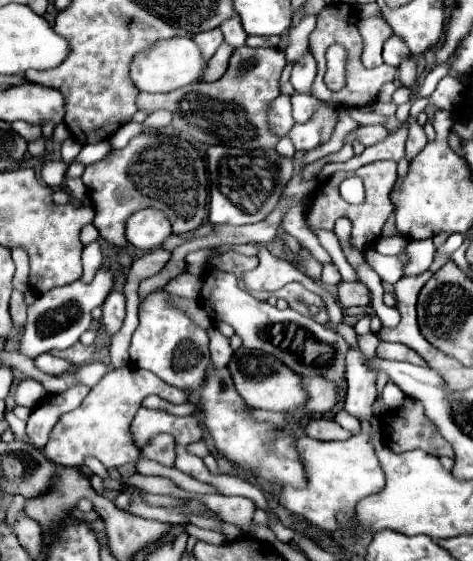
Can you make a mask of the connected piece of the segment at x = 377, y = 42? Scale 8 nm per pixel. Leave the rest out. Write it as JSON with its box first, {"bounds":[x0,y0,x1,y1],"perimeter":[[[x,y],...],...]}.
{"bounds":[357,17,393,68],"perimeter":[[[381,17],[361,18],[357,22],[357,28],[363,39],[363,65],[366,68],[381,65],[384,62],[381,47],[385,43],[385,37],[389,37],[393,29],[385,21],[381,21]]]}

